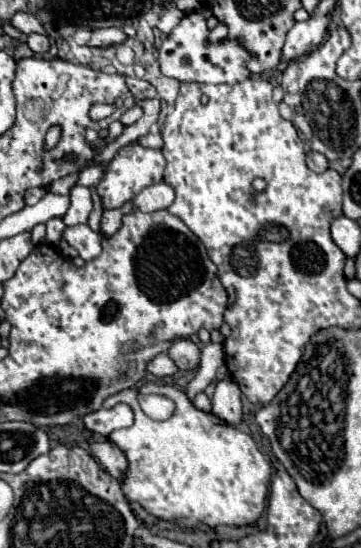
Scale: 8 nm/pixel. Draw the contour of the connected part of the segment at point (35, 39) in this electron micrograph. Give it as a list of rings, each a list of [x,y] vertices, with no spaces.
[[[31,33],[31,35],[27,37],[27,45],[29,45],[35,53],[47,53],[47,49],[49,49],[49,39],[47,39],[45,35],[41,35],[41,33]]]

